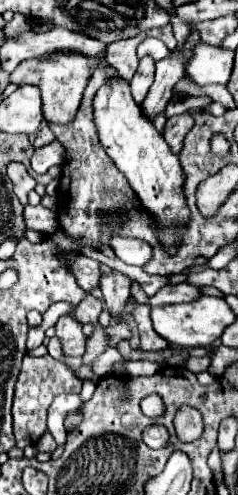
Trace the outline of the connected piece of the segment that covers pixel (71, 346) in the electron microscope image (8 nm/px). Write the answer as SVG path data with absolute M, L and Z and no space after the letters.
M64 315L56 323L56 337L62 343L62 353L66 357L72 355L84 355L86 351L86 339L82 333L82 325L74 321L72 315Z

